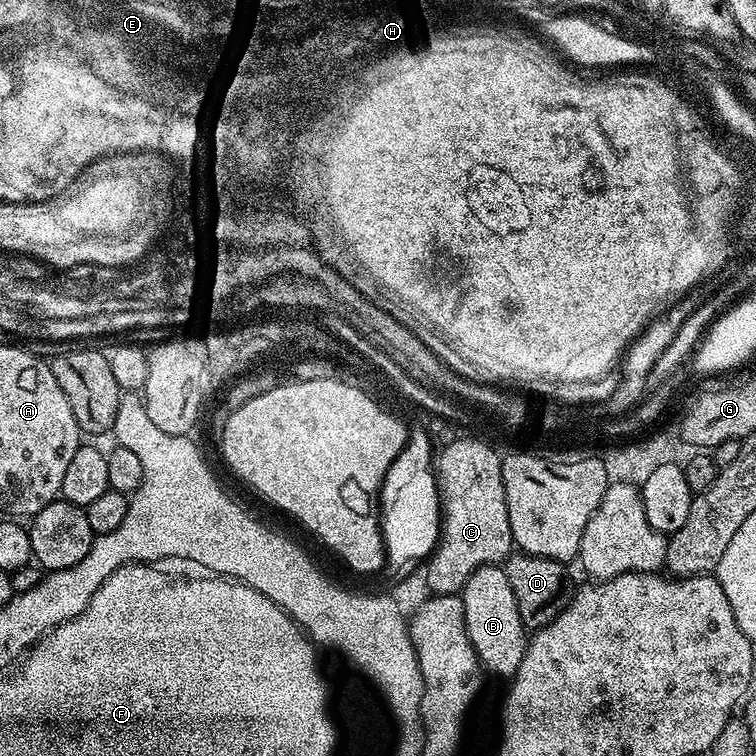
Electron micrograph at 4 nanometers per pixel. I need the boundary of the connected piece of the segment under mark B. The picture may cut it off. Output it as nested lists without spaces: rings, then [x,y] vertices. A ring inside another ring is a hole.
[[[487,564],[474,570],[474,574],[470,574],[464,584],[462,599],[468,640],[481,665],[496,676],[515,676],[520,670],[524,651],[528,648],[529,637],[522,622],[522,614],[518,614],[518,598],[514,598],[510,578],[503,567],[500,564]]]

